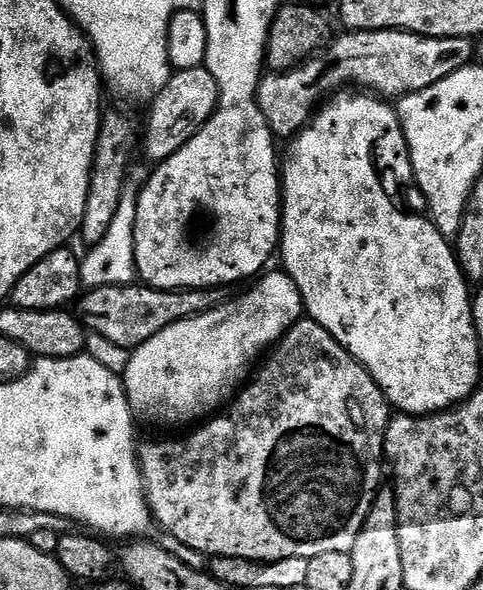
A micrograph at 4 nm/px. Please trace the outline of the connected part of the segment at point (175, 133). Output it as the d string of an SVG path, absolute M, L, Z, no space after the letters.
M206 67L172 72L169 83L150 102L147 130L141 133L141 153L152 163L168 161L219 108L219 88Z

